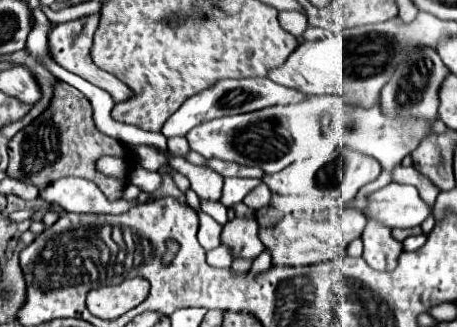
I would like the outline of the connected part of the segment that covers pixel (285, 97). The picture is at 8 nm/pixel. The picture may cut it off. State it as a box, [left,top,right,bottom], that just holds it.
[161,77,305,139]

